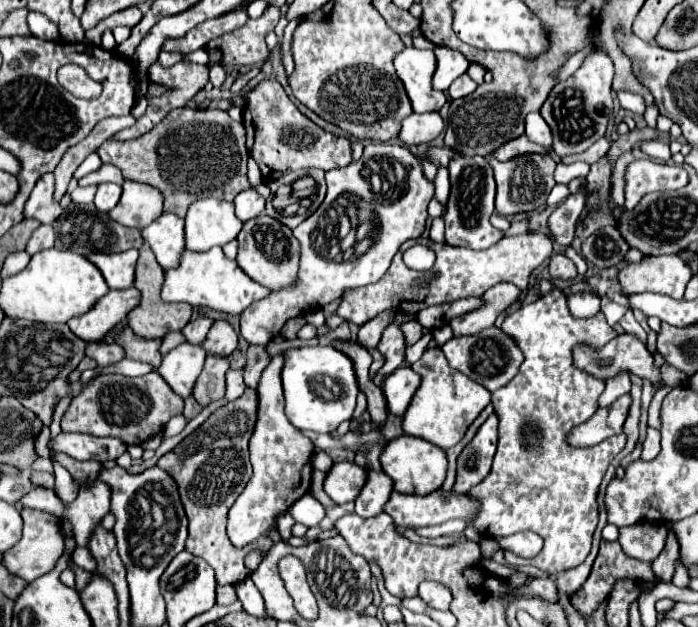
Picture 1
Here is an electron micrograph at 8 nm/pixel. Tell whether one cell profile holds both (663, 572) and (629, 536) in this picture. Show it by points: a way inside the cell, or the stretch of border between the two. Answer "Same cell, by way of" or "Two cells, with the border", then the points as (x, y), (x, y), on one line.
Two cells, with the border (651, 564), (652, 561), (654, 561), (654, 559), (657, 559), (660, 556), (660, 553), (662, 553), (662, 551), (664, 550), (669, 532)

